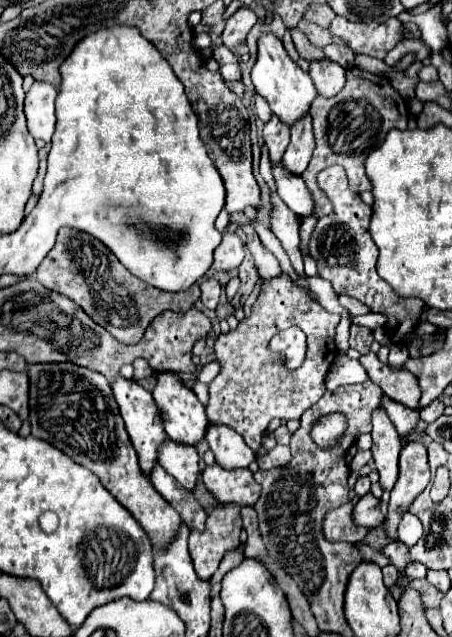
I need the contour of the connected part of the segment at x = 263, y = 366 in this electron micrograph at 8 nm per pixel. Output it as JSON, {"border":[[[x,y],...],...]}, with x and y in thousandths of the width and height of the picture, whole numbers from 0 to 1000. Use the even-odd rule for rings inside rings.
{"border":[[[619,429],[602,438],[580,438],[575,460],[566,476],[553,485],[553,495],[544,495],[522,520],[487,523],[473,538],[478,567],[487,570],[487,586],[473,592],[465,608],[465,630],[456,636],[460,658],[469,664],[496,664],[513,670],[522,680],[535,683],[544,699],[562,705],[562,711],[575,702],[575,689],[588,680],[588,670],[602,655],[664,655],[681,639],[690,639],[717,617],[721,617],[721,589],[739,567],[743,545],[739,545],[739,526],[743,510],[752,507],[752,495],[735,495],[717,488],[681,460],[673,451],[659,451],[637,429]],[[642,510],[659,510],[677,529],[681,529],[681,564],[659,576],[655,582],[628,582],[619,573],[619,564],[588,548],[597,529],[606,529],[619,516],[633,516]]]}

